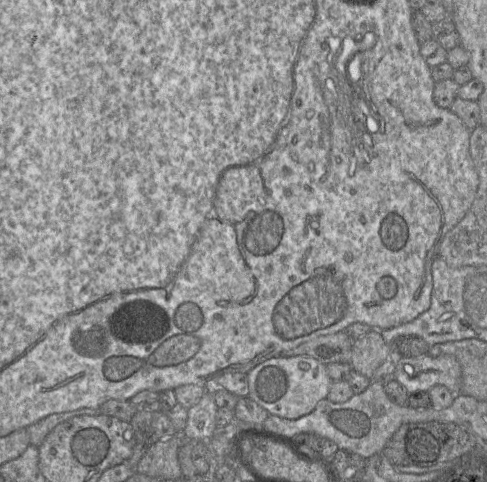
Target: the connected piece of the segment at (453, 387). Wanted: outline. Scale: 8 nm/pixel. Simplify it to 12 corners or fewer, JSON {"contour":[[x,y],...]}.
{"contour":[[452,355],[397,357],[395,380],[408,393],[442,385],[461,393]]}

